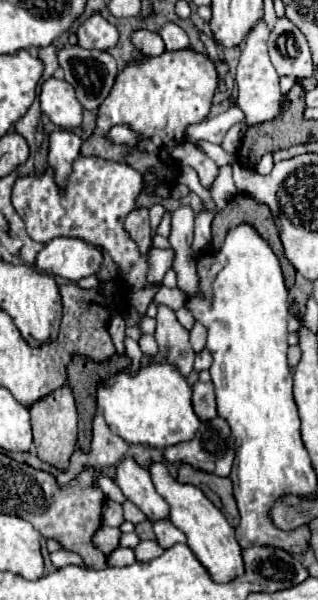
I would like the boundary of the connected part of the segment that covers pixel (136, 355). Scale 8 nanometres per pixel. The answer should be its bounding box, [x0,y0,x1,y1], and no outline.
[125,338,141,364]

